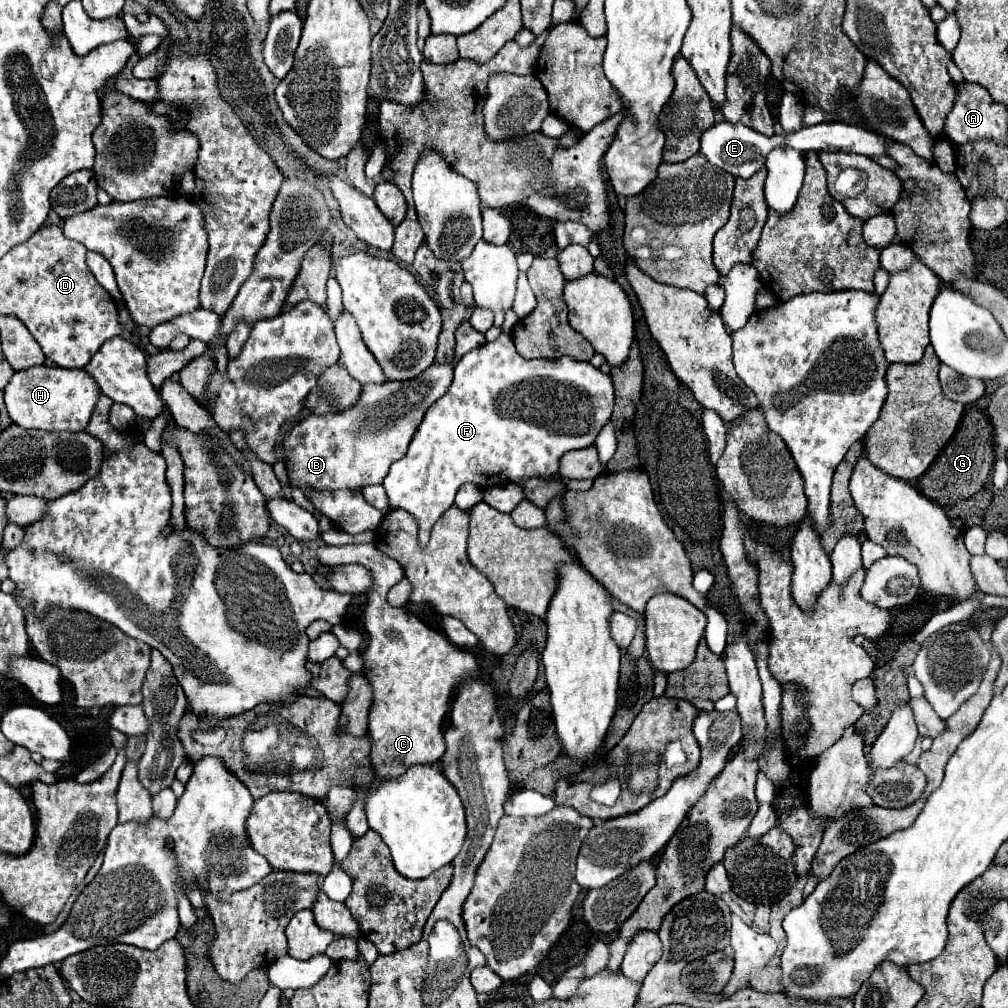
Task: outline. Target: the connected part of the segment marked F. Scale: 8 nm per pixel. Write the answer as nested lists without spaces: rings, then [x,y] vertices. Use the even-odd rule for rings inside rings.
[[[503,333],[497,341],[471,349],[457,363],[449,391],[427,409],[409,443],[407,455],[391,465],[389,475],[383,481],[389,505],[405,509],[415,517],[419,525],[419,541],[425,545],[433,523],[453,505],[455,493],[463,483],[475,483],[481,489],[487,489],[529,477],[553,477],[559,473],[559,459],[567,451],[585,449],[589,443],[595,443],[611,413],[613,381],[607,373],[583,361],[573,361],[571,357],[527,361],[515,351],[511,335]],[[525,411],[533,413],[529,421],[525,421]]]

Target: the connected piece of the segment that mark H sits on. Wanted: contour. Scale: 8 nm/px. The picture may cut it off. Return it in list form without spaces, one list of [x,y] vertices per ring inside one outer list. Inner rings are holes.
[[[31,367],[17,371],[5,387],[5,405],[13,423],[25,429],[45,431],[85,431],[99,397],[97,383],[83,369]]]

